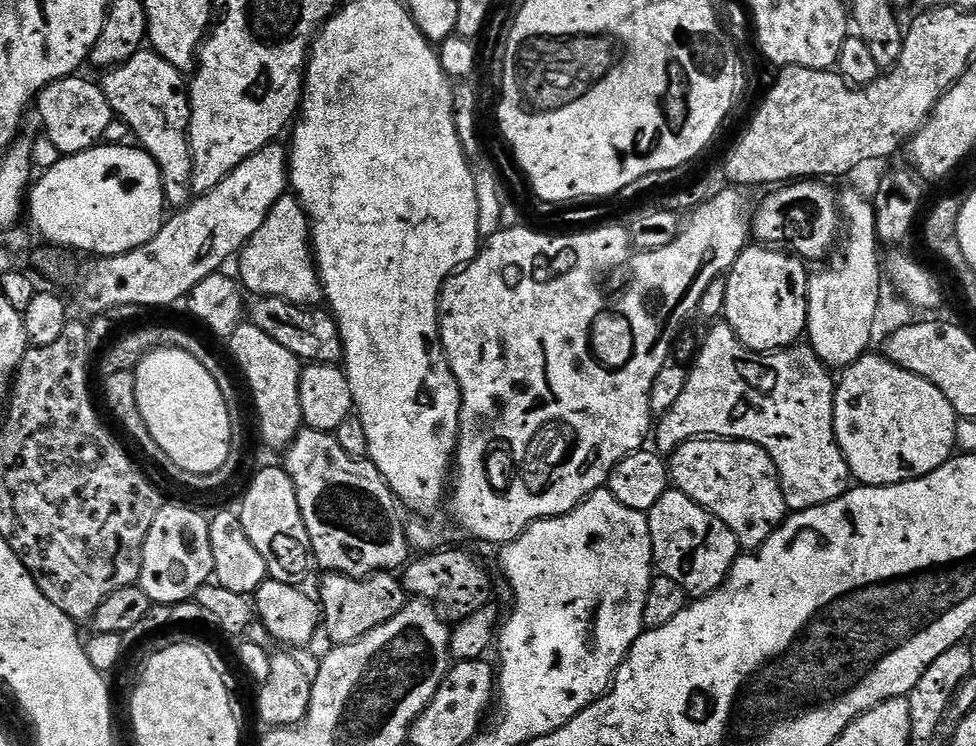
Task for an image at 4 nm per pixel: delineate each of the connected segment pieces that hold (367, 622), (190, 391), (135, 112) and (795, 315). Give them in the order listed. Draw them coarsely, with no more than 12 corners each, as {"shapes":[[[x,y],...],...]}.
{"shapes":[[[392,572],[328,574],[318,593],[322,632],[358,642],[410,599]],[[152,352],[138,410],[170,462],[217,472],[232,413],[201,360]],[[142,50],[107,69],[113,113],[187,208],[192,101],[185,73]],[[745,247],[723,319],[751,352],[808,330],[809,265]]]}

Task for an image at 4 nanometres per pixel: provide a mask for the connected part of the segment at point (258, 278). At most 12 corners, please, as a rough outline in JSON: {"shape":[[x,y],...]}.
{"shape":[[296,195],[239,253],[250,292],[316,306],[322,285]]}

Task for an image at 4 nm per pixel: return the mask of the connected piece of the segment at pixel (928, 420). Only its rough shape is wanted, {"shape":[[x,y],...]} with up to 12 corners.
{"shape":[[865,354],[836,384],[853,481],[920,480],[957,451],[946,394]]}

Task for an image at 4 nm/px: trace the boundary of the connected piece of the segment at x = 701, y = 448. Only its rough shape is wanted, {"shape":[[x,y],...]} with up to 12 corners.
{"shape":[[745,440],[678,446],[670,480],[762,547],[790,512],[770,454]]}

